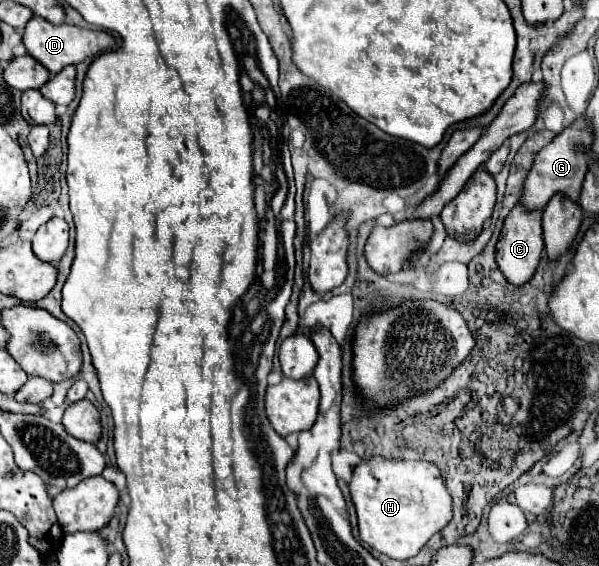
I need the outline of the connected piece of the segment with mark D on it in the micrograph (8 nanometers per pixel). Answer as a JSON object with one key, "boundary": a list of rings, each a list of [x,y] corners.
{"boundary":[[[32,17],[24,31],[24,45],[28,53],[40,61],[50,73],[60,73],[66,65],[78,65],[84,59],[94,59],[106,49],[114,49],[116,39],[106,31],[90,31],[74,25],[52,25],[42,17]]]}

